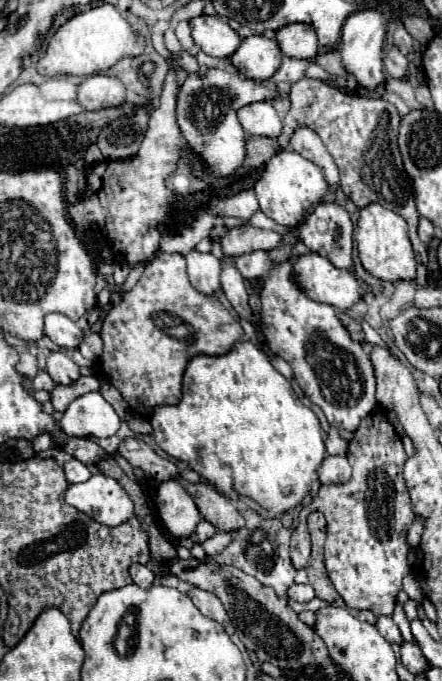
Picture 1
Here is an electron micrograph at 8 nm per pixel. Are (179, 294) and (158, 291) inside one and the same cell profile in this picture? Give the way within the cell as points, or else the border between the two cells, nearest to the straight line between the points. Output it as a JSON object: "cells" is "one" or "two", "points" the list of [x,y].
{"cells":"one","points":[[168,293]]}

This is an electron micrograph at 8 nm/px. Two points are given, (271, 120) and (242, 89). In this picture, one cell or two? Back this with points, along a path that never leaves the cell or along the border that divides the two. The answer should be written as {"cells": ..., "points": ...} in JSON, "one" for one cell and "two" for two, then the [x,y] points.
{"cells":"two","points":[[246,134],[241,124],[239,124],[237,110],[247,106],[247,104],[251,104],[251,102],[270,101]]}

